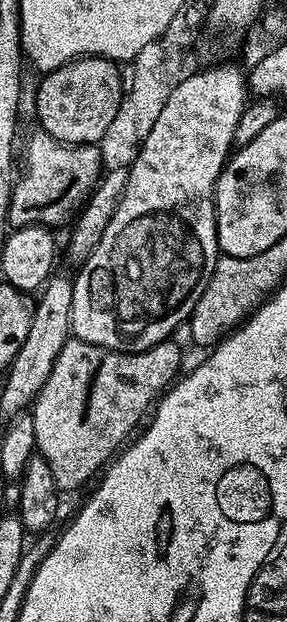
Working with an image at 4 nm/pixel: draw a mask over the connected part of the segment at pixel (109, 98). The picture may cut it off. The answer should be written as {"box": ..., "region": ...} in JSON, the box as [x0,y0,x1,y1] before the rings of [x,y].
{"box":[36,57,125,145],"region":[[[82,57],[69,61],[67,65],[56,69],[43,78],[40,94],[36,97],[36,117],[40,120],[39,128],[48,136],[64,145],[94,145],[99,143],[107,127],[114,120],[118,112],[120,97],[125,90],[125,82],[120,82],[121,66],[117,62],[109,61],[106,57]]]}

